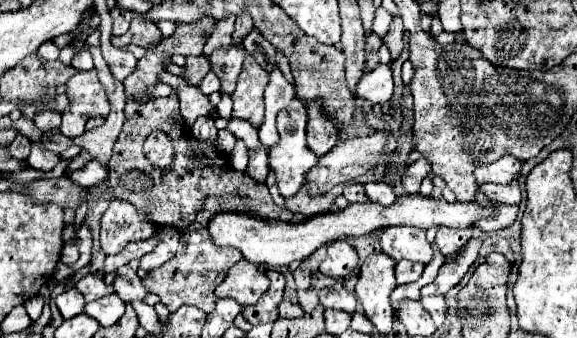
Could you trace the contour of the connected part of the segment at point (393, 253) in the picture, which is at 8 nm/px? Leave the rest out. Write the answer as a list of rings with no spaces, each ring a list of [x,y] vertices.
[[[395,226],[385,228],[379,236],[381,250],[391,256],[393,260],[413,260],[427,264],[433,258],[433,248],[425,238],[425,232],[421,228],[407,228],[407,226]]]

